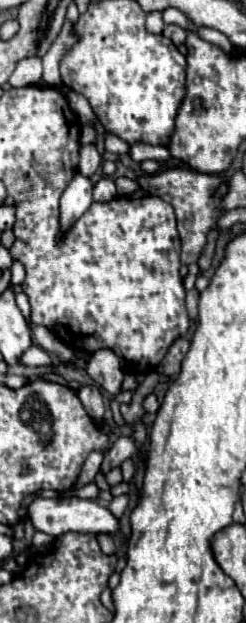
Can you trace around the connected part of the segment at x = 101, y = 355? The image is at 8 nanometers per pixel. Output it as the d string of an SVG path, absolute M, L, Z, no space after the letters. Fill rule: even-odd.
M99 348L91 354L87 372L101 388L121 388L123 382L121 362L117 354L111 352L109 348Z

